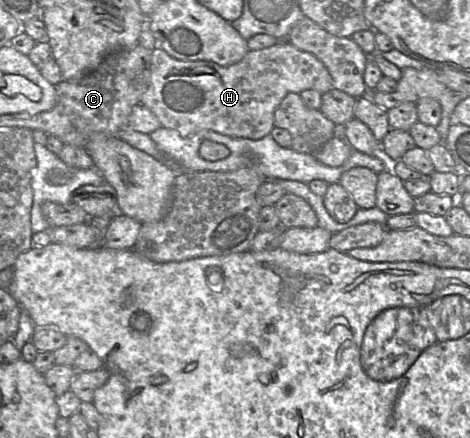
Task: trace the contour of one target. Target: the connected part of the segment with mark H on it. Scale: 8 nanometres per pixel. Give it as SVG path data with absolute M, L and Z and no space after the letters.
M288 41L259 50L250 50L239 62L221 66L213 61L182 61L160 47L152 51L151 76L141 104L149 108L161 125L177 130L182 136L201 130L213 130L224 135L258 140L269 135L274 127L274 113L289 93L315 90L324 94L332 89L333 80L325 65L313 54L296 48Z

